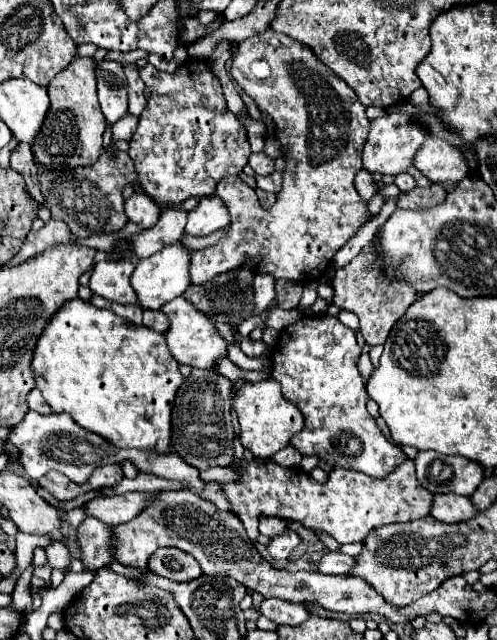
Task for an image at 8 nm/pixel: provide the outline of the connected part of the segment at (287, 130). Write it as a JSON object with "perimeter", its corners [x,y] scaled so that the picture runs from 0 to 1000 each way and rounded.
{"perimeter":[[[537,45],[505,61],[481,67],[481,83],[465,98],[465,117],[481,130],[481,136],[513,155],[525,173],[533,173],[553,189],[553,211],[573,236],[573,267],[569,267],[569,292],[557,305],[549,323],[533,327],[519,317],[511,295],[497,292],[479,277],[463,273],[437,286],[437,308],[457,320],[465,336],[457,367],[416,389],[384,395],[384,445],[404,445],[429,436],[441,427],[469,423],[489,417],[493,411],[509,427],[545,430],[549,436],[581,436],[581,439],[622,439],[654,427],[670,398],[714,367],[714,361],[742,345],[738,317],[726,314],[714,298],[710,280],[718,267],[730,261],[726,236],[742,208],[742,189],[734,183],[734,167],[722,161],[714,142],[690,130],[662,105],[654,105],[622,73],[577,61],[577,55],[553,52]]]}

